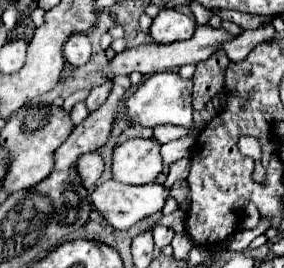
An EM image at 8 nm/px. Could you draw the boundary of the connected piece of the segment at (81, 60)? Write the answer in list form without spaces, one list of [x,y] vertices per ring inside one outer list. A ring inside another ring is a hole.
[[[72,34],[64,44],[64,58],[72,66],[84,66],[90,60],[90,40],[86,34]]]

